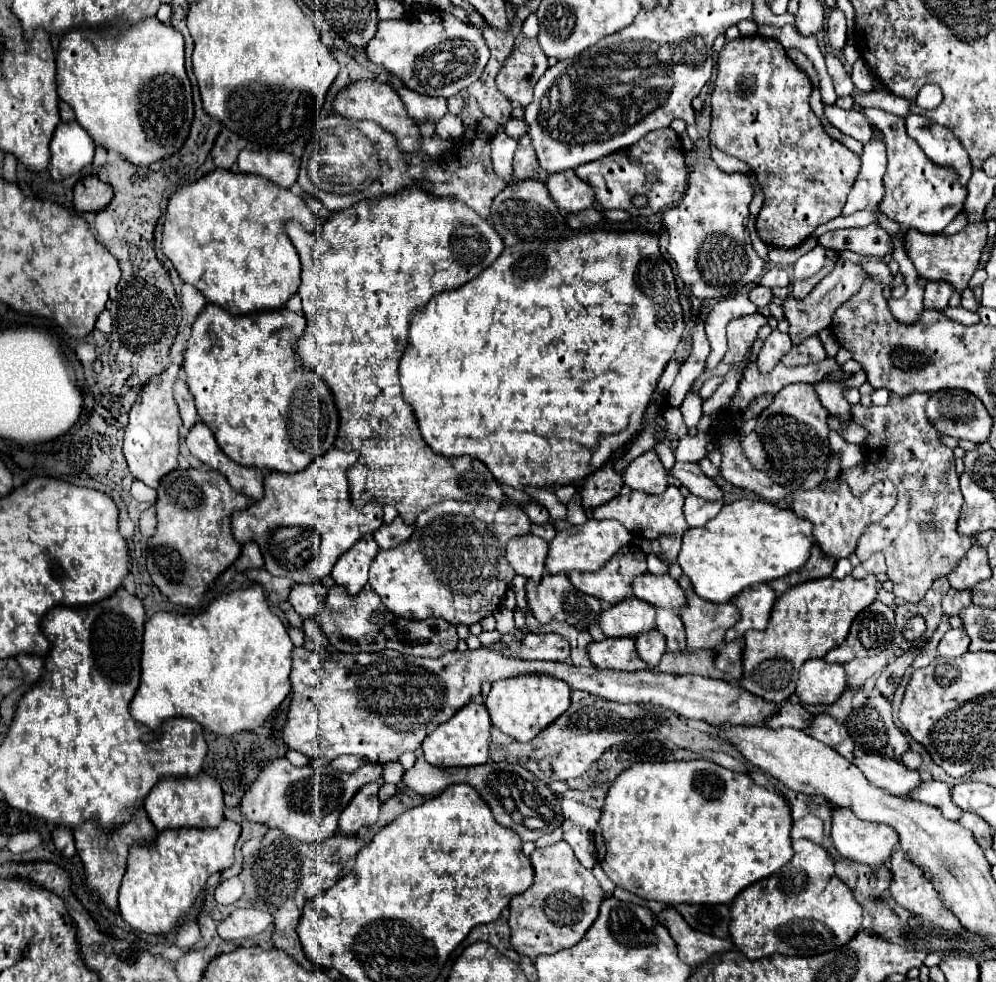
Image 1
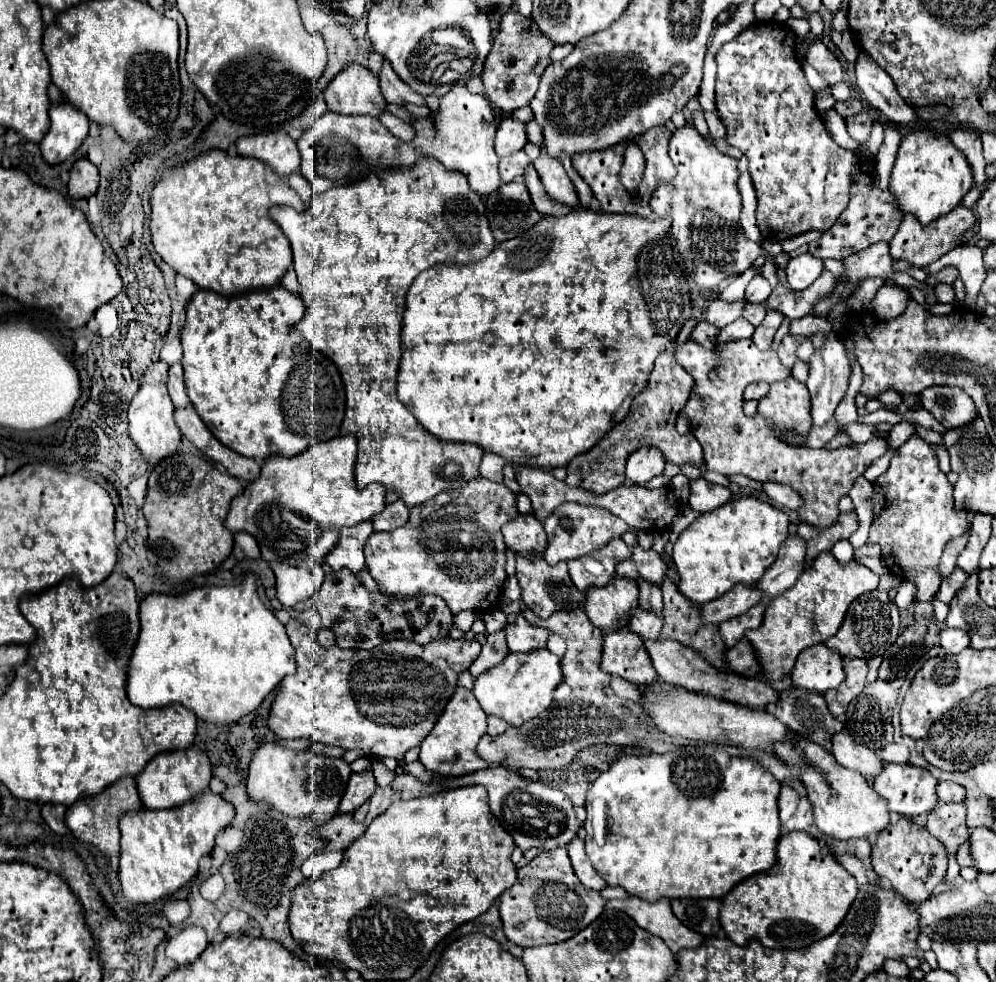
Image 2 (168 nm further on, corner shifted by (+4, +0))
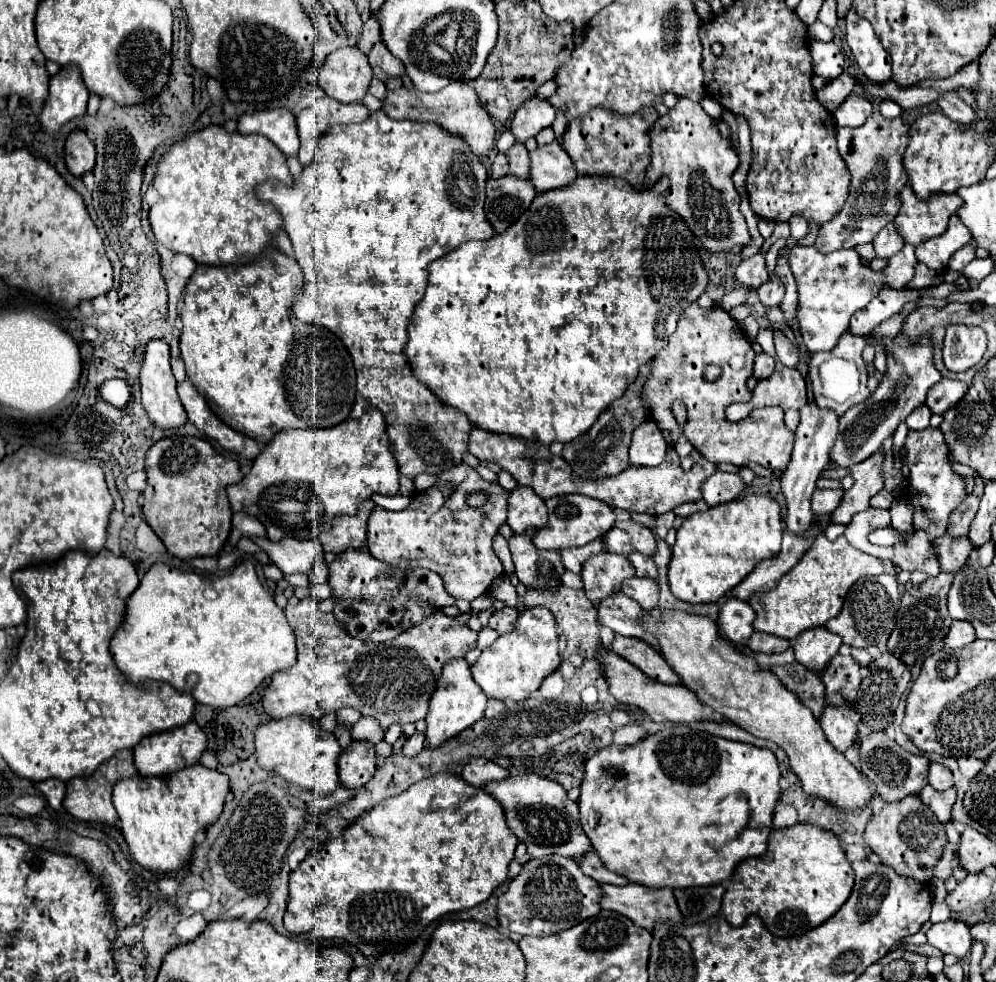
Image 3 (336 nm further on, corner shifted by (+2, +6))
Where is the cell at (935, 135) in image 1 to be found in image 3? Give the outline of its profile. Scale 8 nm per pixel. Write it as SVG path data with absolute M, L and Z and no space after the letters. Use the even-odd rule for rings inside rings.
M850 11L846 17L846 41L868 81L882 85L892 79L890 55L880 45L872 25L866 19L858 17L854 11Z

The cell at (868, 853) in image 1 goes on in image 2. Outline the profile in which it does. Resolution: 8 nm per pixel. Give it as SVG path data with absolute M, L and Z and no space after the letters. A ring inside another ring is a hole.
M790 731L786 741L774 743L776 755L786 765L796 765L802 771L802 783L808 791L808 799L814 809L814 823L818 829L834 839L852 839L852 837L874 837L890 825L890 811L886 801L874 791L874 787L858 775L836 763L834 755L812 739Z

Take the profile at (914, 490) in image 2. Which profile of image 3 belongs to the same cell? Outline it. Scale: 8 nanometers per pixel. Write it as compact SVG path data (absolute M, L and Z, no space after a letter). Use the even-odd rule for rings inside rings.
M928 427L922 431L908 431L906 437L906 463L910 475L906 477L906 487L902 491L904 497L914 507L914 531L924 531L930 541L930 555L938 557L936 553L936 539L946 533L950 513L966 499L966 485L960 475L956 475L950 467L948 447L944 445L944 437L940 429Z

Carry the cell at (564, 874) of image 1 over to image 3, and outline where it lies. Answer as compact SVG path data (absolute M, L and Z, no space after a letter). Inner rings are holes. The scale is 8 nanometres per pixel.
M548 855L530 859L528 863L524 863L522 873L508 883L508 891L498 897L498 921L500 927L508 931L546 937L570 929L592 915L598 915L600 897L600 883L584 877L574 857Z

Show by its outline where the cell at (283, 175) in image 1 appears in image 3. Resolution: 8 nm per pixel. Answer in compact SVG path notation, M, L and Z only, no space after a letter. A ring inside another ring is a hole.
M268 109L246 113L238 121L242 135L264 135L268 137L286 157L296 157L300 149L296 119L288 109Z

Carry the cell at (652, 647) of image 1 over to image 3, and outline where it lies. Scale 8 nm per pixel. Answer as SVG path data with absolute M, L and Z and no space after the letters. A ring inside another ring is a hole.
M632 577L632 581L624 583L622 593L632 597L634 601L638 601L646 611L658 607L658 583L656 581Z

